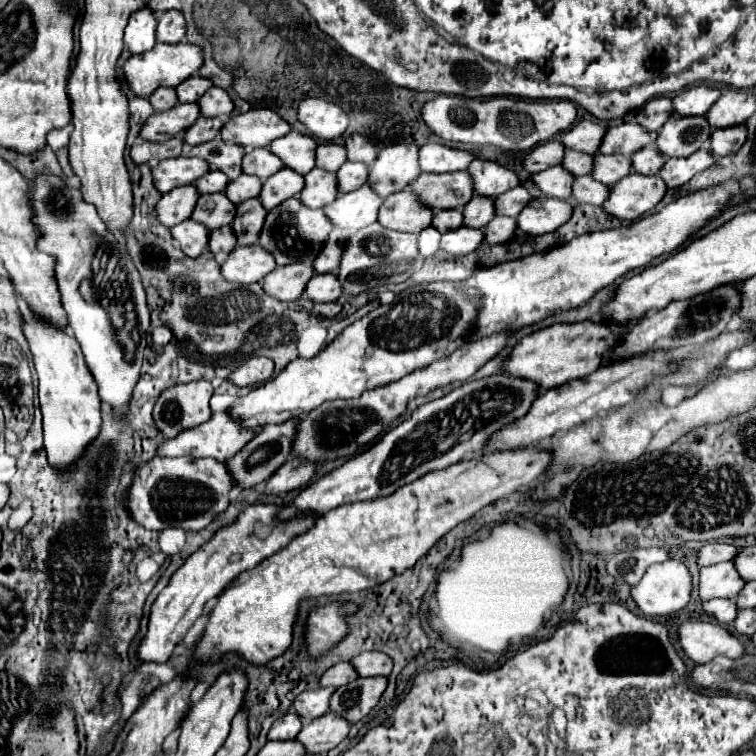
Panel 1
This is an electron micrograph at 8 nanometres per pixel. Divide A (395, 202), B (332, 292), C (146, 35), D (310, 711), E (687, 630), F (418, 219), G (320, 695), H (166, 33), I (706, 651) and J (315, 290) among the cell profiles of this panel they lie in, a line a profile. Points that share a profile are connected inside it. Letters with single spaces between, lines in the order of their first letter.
A F
B J
C
D G
E I
H

